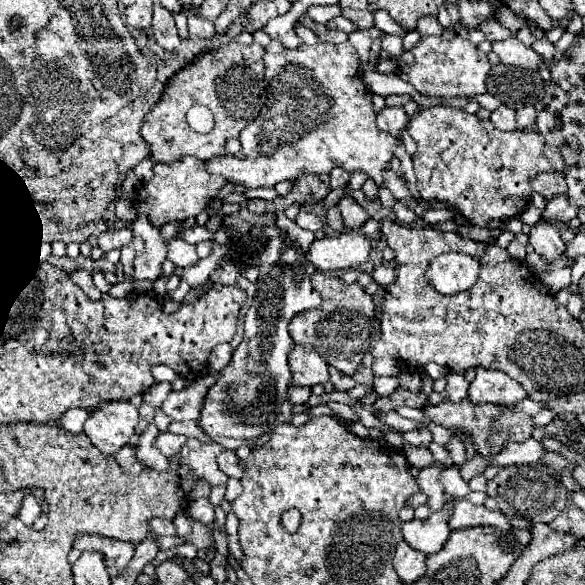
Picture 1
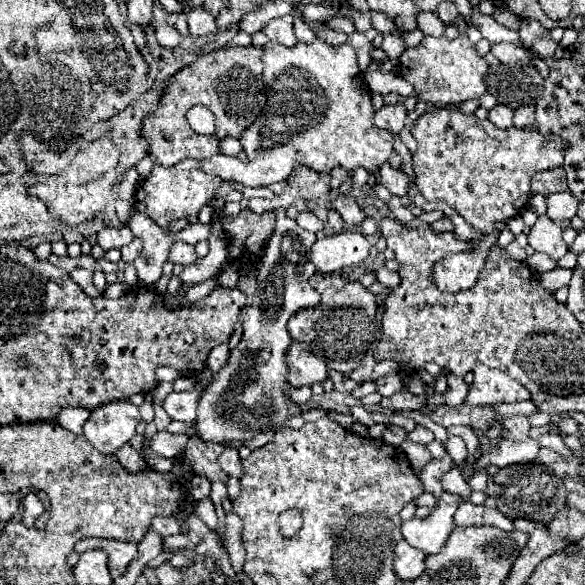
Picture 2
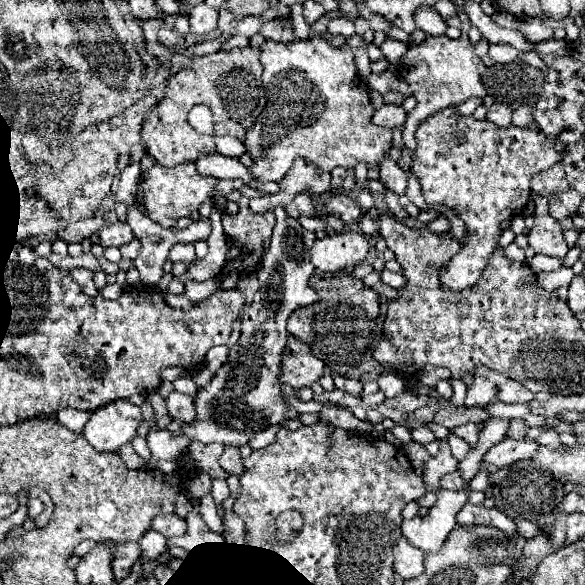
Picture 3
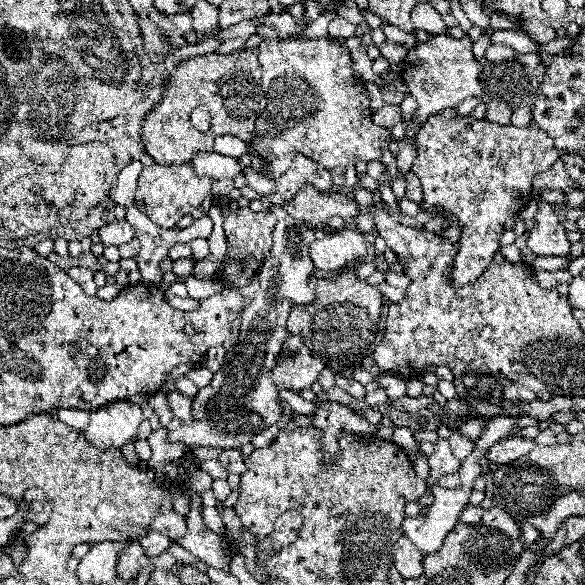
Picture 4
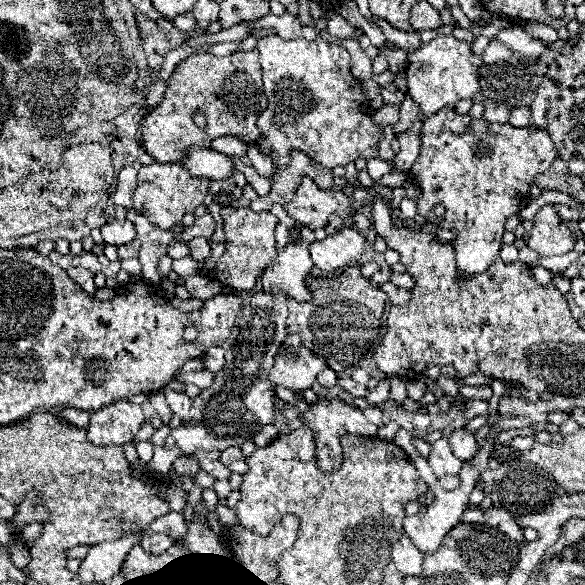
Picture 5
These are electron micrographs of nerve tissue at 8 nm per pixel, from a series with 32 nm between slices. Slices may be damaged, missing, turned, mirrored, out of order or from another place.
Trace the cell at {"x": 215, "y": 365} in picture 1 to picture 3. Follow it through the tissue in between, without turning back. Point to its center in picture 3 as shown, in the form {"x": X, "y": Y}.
{"x": 216, "y": 358}

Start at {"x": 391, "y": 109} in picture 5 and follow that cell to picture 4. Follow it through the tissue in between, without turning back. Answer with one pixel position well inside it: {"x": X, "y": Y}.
{"x": 388, "y": 116}

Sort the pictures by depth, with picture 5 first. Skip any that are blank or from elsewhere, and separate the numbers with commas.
5, 4, 3, 2, 1

